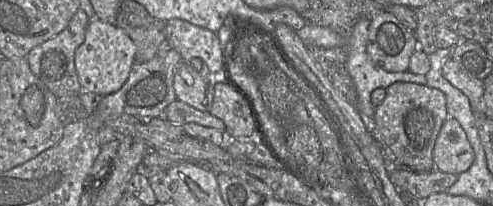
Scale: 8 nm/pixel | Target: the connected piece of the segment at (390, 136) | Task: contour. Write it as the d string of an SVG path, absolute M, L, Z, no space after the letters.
M395 82L391 84L389 87L387 87L385 90L386 90L386 96L384 100L382 101L381 104L375 107L375 112L374 112L375 128L374 128L373 136L378 143L380 143L386 150L388 150L388 154L395 162L395 165L391 165L391 166L406 167L407 169L415 172L428 172L434 169L435 167L433 164L433 149L434 149L435 141L437 139L437 136L440 132L443 123L448 118L445 95L440 90L427 86L427 84L421 85L412 82Z

